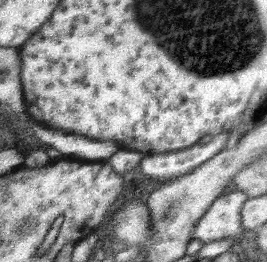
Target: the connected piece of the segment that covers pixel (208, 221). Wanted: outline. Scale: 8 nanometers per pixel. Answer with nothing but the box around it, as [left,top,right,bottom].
[194,191,249,243]

